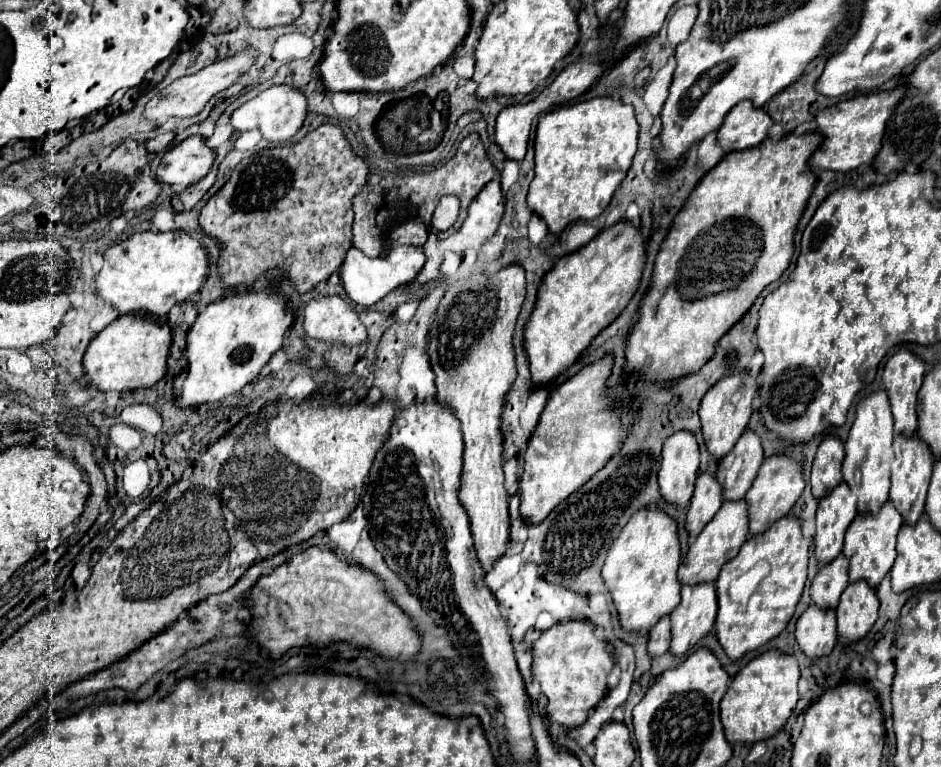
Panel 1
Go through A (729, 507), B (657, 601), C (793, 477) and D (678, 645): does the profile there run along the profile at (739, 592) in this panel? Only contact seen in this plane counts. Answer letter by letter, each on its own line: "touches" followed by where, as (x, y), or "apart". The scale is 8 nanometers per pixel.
A: touches (732, 557)
B: apart
C: touches (771, 524)
D: touches (717, 604)

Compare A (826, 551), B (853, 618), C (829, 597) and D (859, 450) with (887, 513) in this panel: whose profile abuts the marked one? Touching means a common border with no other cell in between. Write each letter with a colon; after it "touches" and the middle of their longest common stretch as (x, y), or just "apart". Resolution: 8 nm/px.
A: touches (845, 532)
B: touches (865, 581)
C: touches (848, 565)
D: touches (876, 511)

